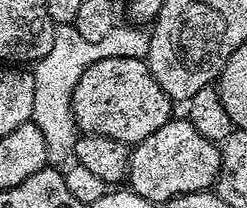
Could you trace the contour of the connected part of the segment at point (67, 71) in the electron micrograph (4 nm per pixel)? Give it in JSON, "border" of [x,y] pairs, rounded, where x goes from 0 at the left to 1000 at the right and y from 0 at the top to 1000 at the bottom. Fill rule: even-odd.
{"border":[[[235,115],[219,130],[219,188],[211,236],[178,288],[134,303],[130,351],[146,404],[146,462],[130,481],[130,582],[146,615],[162,615],[162,639],[178,649],[178,692],[194,702],[194,764],[231,760],[235,702],[291,692],[312,673],[324,639],[300,601],[300,548],[291,543],[291,442],[340,365],[340,346],[389,288],[437,288],[470,269],[506,279],[587,284],[599,231],[607,226],[607,173],[587,139],[530,135],[522,120],[482,115],[421,173],[421,192],[340,192],[324,154],[308,154],[296,115]]]}

